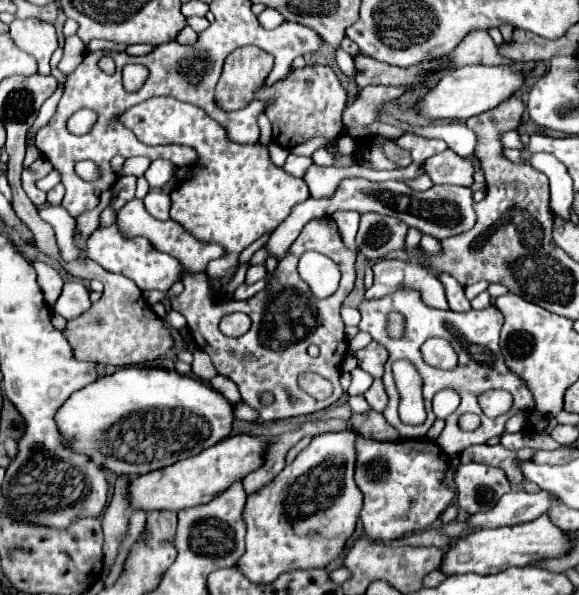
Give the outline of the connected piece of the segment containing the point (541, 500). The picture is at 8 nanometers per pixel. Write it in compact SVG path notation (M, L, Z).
M512 491L506 493L490 511L486 513L478 513L478 515L470 515L466 523L470 523L472 527L488 527L488 529L496 529L496 527L504 527L504 525L516 525L516 523L526 523L532 521L540 515L544 515L550 509L552 497L546 491L540 493L526 493L526 491Z

